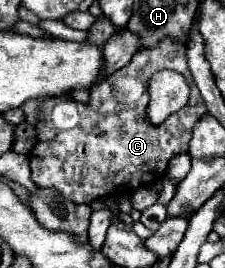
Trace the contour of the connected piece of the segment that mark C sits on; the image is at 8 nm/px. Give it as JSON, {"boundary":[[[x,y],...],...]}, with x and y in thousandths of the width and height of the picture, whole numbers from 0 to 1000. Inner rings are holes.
{"boundary":[[[747,149],[747,164],[711,164],[711,179],[613,187],[560,246],[471,287],[453,313],[413,321],[391,392],[347,384],[342,399],[373,407],[369,433],[396,407],[418,407],[418,440],[356,440],[338,478],[258,485],[222,440],[231,396],[240,366],[133,366],[98,396],[107,455],[142,463],[169,500],[169,537],[133,567],[142,672],[178,701],[240,701],[267,731],[356,761],[400,761],[409,746],[489,724],[596,716],[631,694],[667,701],[711,679],[729,664],[747,597],[782,575],[836,567],[853,478],[889,433],[916,425],[907,373],[827,246],[827,179],[764,164],[764,149]],[[747,216],[782,216],[773,269],[800,269],[827,291],[844,321],[844,373],[720,463],[684,470],[649,440],[649,396],[596,396],[596,381],[644,351],[658,295],[693,261],[756,261]]]}

